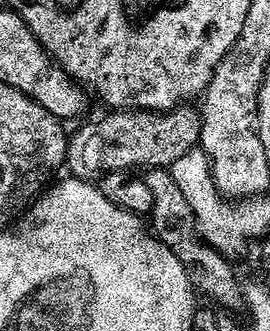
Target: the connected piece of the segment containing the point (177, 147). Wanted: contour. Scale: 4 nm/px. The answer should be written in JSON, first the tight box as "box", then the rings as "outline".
{"box":[65,105,203,180],"outline":[[[180,105],[174,111],[117,111],[107,113],[104,119],[95,124],[87,123],[74,132],[70,132],[67,141],[65,167],[74,178],[94,180],[97,173],[104,171],[131,171],[132,169],[150,169],[162,167],[169,169],[177,157],[185,157],[193,148],[199,146],[199,134],[203,120],[194,106]]]}

